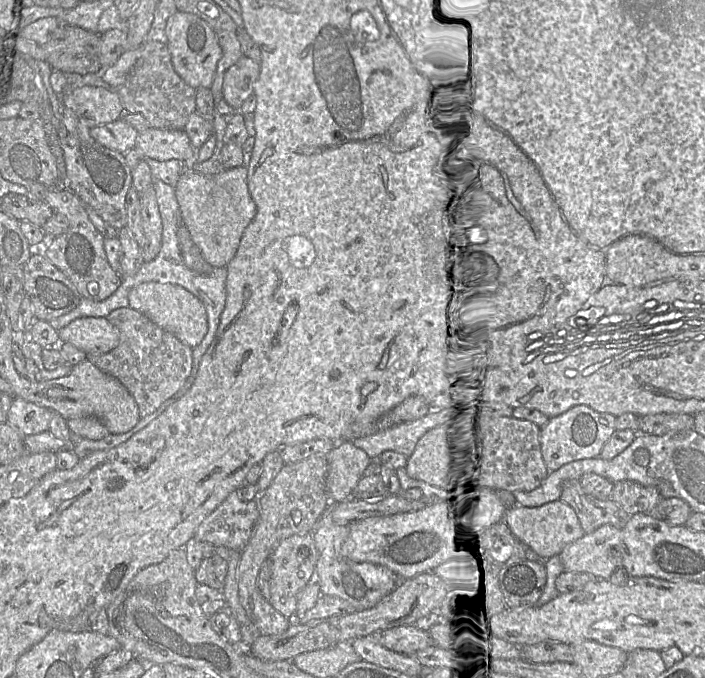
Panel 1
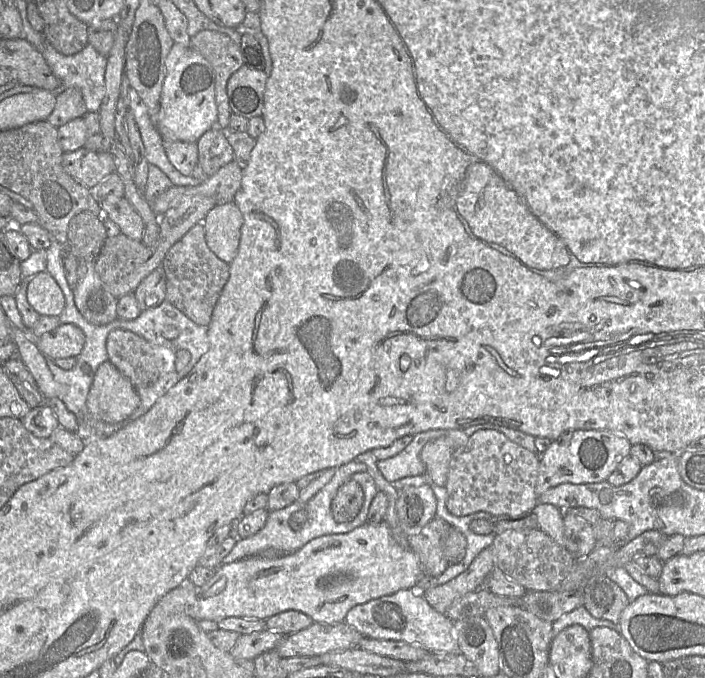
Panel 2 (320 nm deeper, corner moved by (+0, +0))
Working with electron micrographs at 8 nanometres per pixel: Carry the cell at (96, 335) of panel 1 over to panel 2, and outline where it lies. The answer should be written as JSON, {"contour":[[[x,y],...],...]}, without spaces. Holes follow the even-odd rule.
{"contour":[[[60,324],[56,329],[35,339],[35,343],[45,358],[57,360],[77,357],[85,344],[85,334],[73,324]]]}

